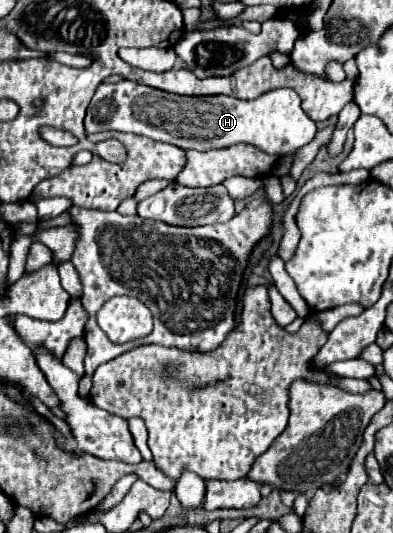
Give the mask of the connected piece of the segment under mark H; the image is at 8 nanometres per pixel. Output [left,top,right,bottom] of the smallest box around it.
[84,81,318,157]

